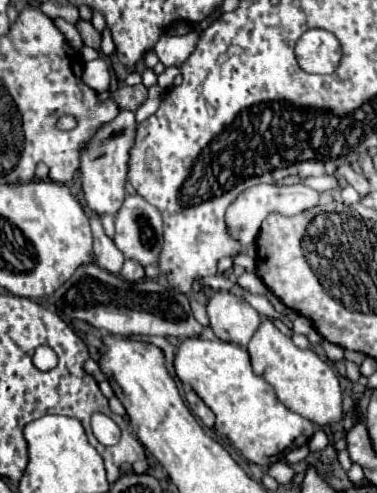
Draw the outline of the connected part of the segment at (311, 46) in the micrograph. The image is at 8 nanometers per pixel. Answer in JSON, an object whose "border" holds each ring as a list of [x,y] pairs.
{"border":[[[309,29],[297,41],[295,57],[303,71],[329,75],[341,61],[341,45],[333,33],[325,29]]]}

